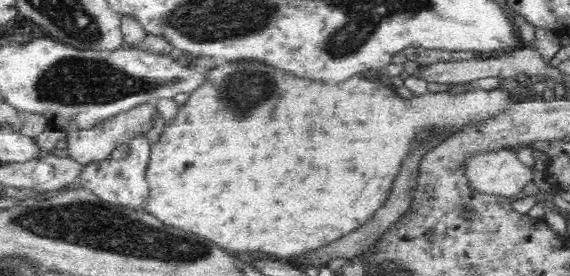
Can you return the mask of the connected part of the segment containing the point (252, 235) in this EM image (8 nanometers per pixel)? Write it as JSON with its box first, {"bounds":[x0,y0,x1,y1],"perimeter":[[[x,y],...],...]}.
{"bounds":[146,62,517,258],"perimeter":[[[240,62],[217,66],[206,71],[208,82],[202,84],[189,94],[188,100],[180,106],[172,124],[165,126],[158,142],[151,148],[147,180],[150,185],[150,201],[146,213],[154,215],[167,225],[200,235],[218,245],[220,248],[232,252],[265,252],[278,258],[295,257],[303,252],[314,250],[350,234],[362,226],[369,218],[382,208],[388,200],[390,186],[400,172],[404,156],[411,152],[411,142],[424,128],[452,127],[457,130],[468,123],[477,123],[495,113],[502,112],[512,103],[516,103],[517,96],[507,96],[498,89],[480,90],[451,95],[442,93],[424,93],[411,98],[401,98],[378,82],[374,76],[370,78],[352,76],[346,84],[318,84],[314,80],[300,80],[296,76],[286,76],[286,72],[278,72],[276,68],[262,66],[262,63]]]}

